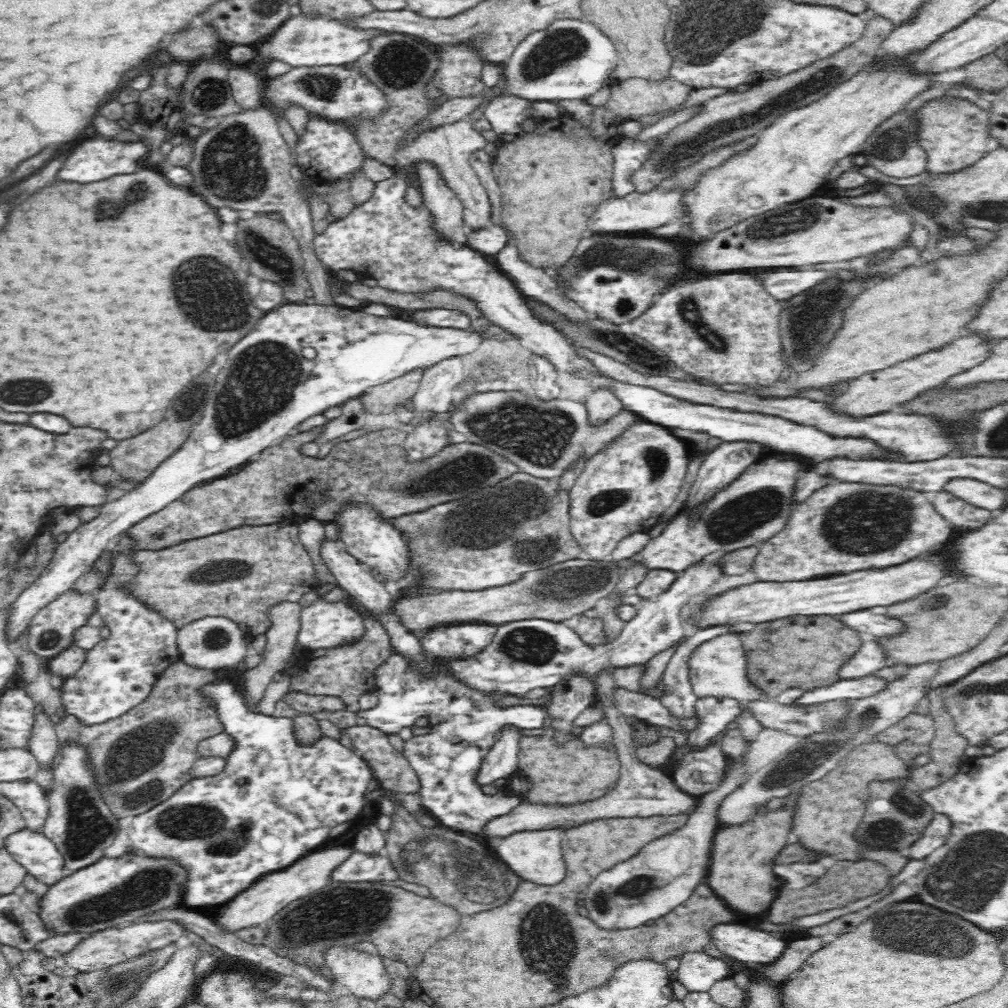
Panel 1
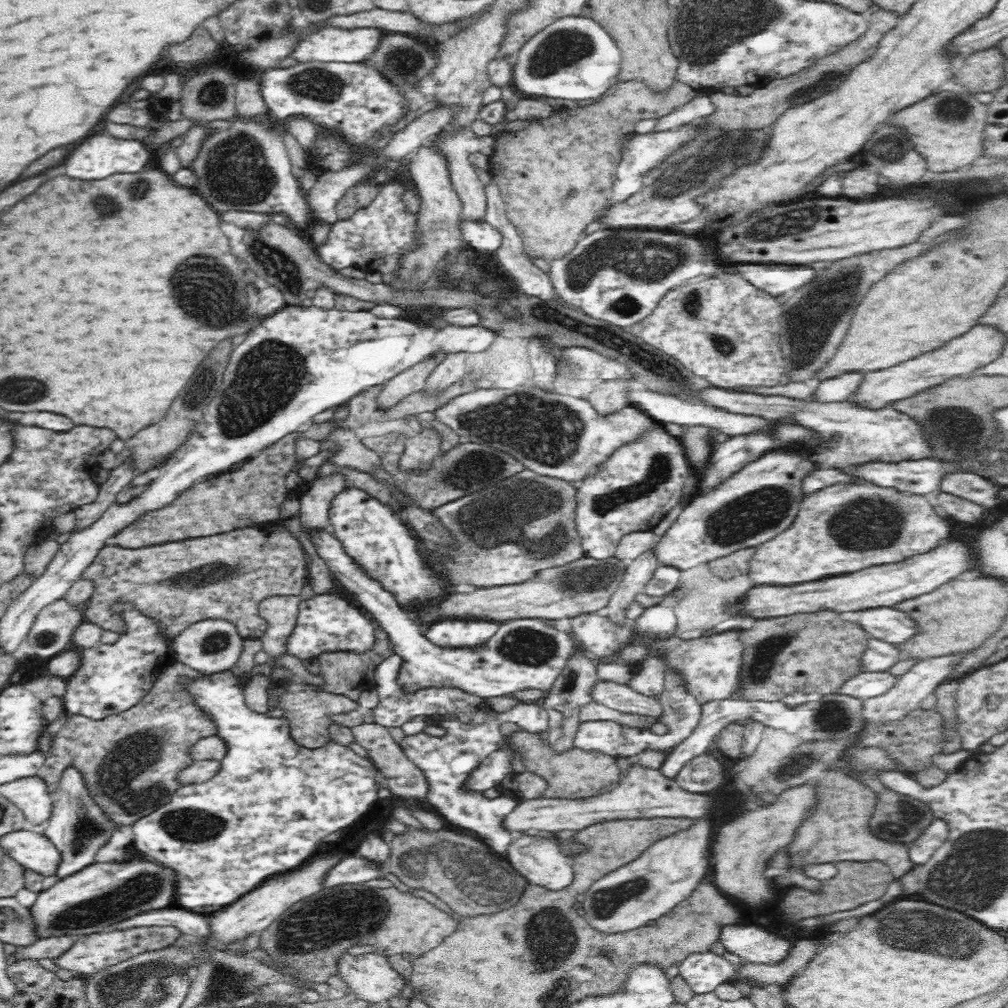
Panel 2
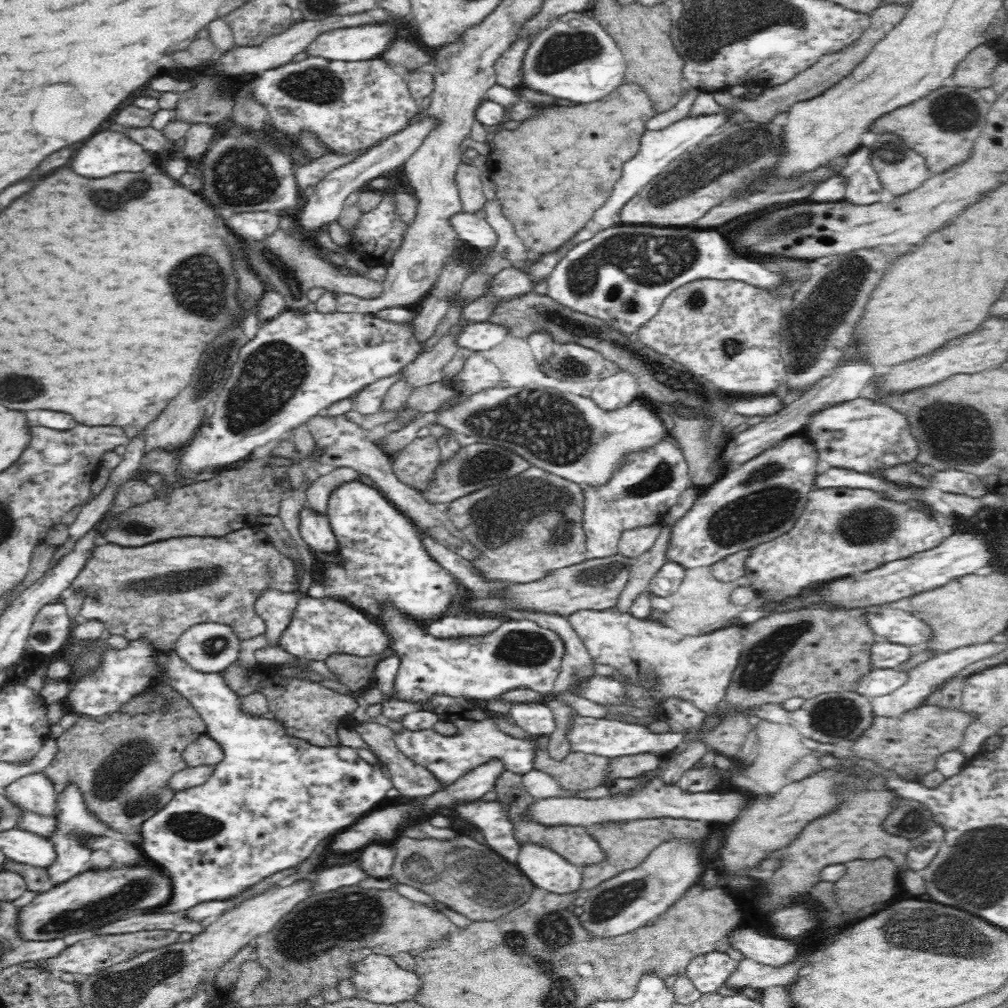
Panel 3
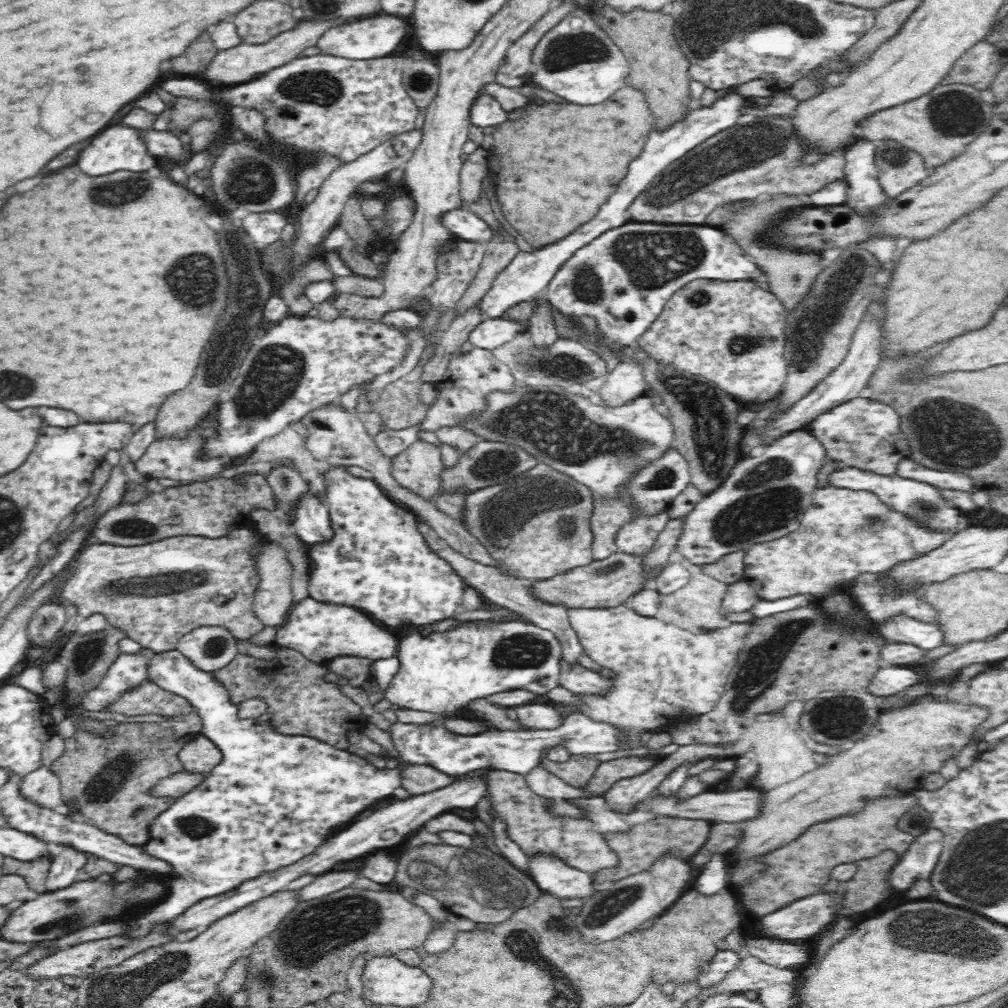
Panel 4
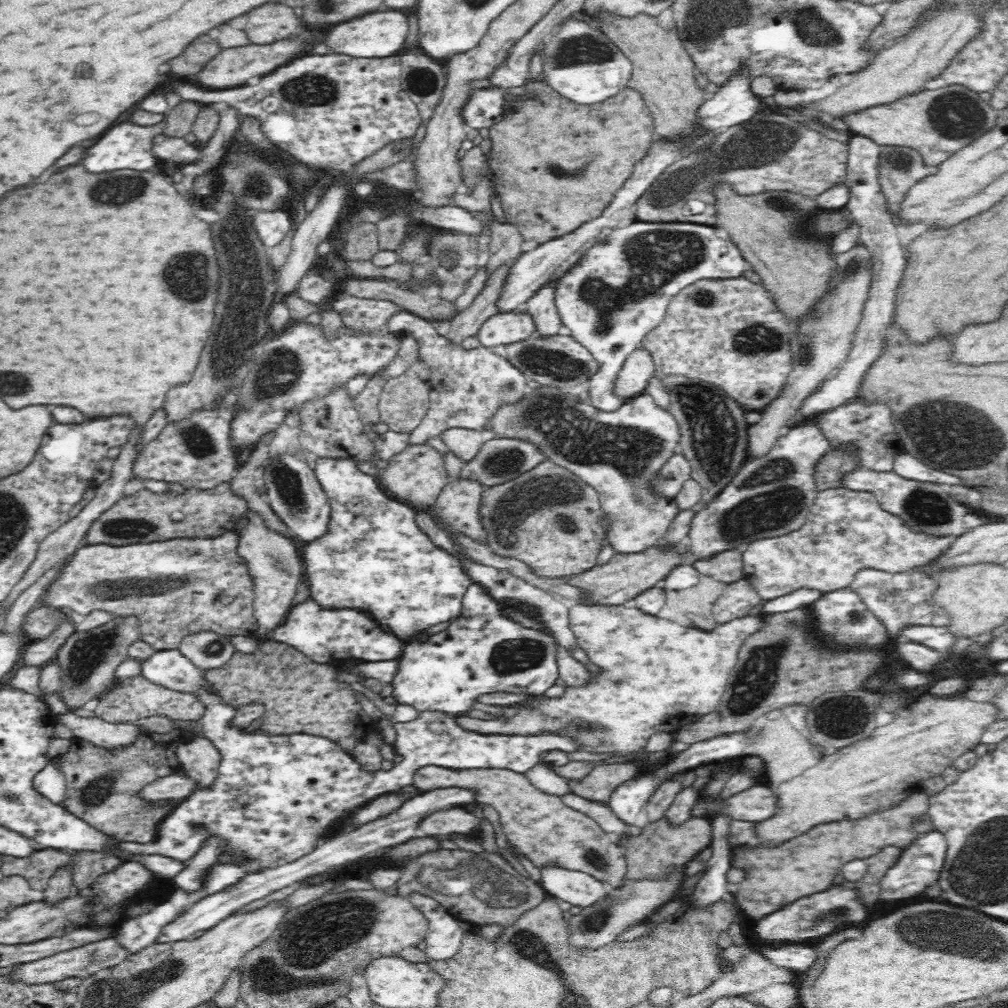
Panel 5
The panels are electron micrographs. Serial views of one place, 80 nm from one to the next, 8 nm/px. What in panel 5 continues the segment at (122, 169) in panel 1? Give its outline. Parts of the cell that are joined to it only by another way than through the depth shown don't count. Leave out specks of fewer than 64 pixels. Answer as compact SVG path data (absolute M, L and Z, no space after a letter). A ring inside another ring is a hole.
M166 114L158 124L152 126L132 126L128 122L118 124L114 128L110 128L108 132L104 132L100 136L100 140L90 146L82 158L82 166L92 172L92 174L100 174L100 172L114 172L114 170L122 170L122 168L130 168L130 170L148 171L150 168L156 168L159 157L153 153L152 138L157 134L162 134L166 128Z

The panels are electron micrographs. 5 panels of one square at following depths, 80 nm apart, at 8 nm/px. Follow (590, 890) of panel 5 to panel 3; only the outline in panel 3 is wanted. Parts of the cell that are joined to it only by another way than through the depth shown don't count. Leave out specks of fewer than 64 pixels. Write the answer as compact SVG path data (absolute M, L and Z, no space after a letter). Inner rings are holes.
M534 841L520 842L515 866L529 883L556 894L570 894L580 884L579 866L560 853Z

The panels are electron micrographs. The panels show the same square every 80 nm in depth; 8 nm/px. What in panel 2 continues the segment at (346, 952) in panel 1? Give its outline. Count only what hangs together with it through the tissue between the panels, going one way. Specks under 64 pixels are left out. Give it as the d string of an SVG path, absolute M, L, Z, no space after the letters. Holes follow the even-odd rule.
M346 952L336 961L336 974L346 982L349 990L362 1000L385 1006L405 982L392 970L387 958L376 953L354 955Z

